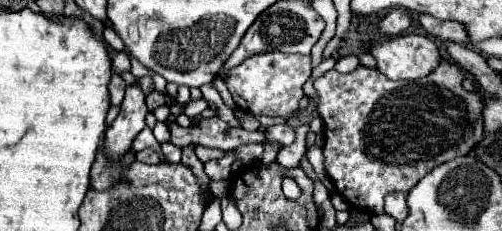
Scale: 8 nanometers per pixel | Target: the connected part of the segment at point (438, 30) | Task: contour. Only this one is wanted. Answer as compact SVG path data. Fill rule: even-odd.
M422 16L422 26L426 28L426 32L438 40L452 40L452 42L466 42L466 28L458 22L442 22L442 20L434 20L430 16Z

